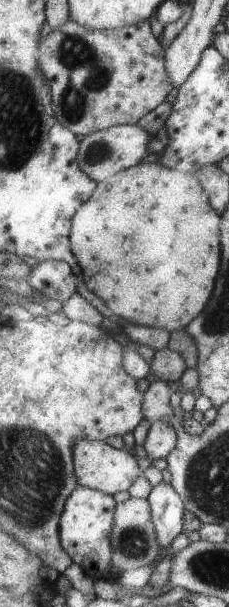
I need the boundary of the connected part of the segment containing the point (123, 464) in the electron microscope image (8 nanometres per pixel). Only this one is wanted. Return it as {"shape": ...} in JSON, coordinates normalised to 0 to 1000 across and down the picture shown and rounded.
{"shape":[[[345,725],[323,736],[323,769],[341,799],[397,802],[397,806],[485,815],[559,809],[620,783],[598,756],[603,753],[572,750],[555,740],[502,740],[450,725]]]}

